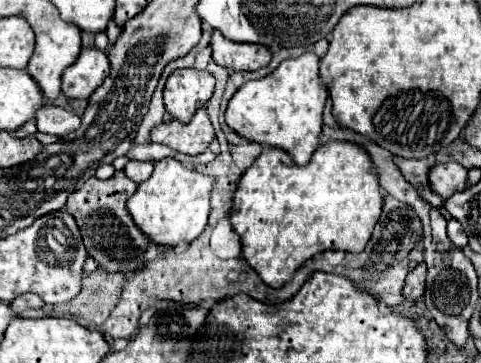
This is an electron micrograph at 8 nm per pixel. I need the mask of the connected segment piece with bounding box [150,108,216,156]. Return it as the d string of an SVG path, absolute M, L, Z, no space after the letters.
M198 108L192 120L186 124L180 120L170 120L168 124L156 126L150 134L150 142L166 144L176 152L192 156L204 152L214 138L216 138L214 126L204 108Z

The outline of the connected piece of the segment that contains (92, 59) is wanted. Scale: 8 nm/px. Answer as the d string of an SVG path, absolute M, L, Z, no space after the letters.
M84 48L78 62L62 74L62 92L66 98L90 98L110 72L110 60L100 48Z

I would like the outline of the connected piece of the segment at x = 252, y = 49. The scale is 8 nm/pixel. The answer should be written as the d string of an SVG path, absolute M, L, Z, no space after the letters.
M218 30L212 32L210 48L214 62L232 70L258 70L264 68L272 58L268 48L258 44L234 44L232 40L226 40Z

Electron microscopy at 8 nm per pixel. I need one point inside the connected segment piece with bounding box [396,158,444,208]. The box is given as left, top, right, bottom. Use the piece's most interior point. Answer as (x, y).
(416, 171)

